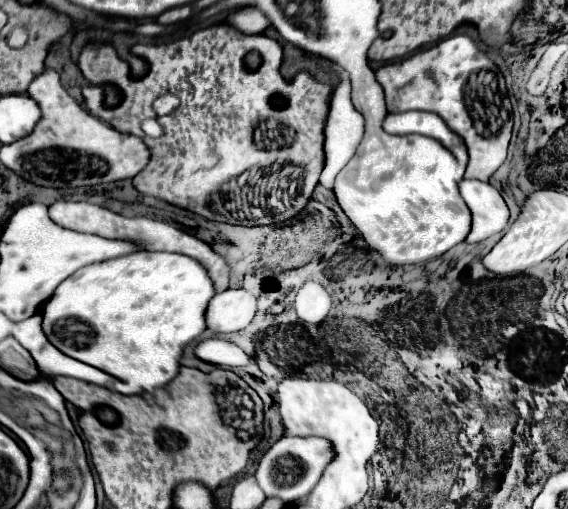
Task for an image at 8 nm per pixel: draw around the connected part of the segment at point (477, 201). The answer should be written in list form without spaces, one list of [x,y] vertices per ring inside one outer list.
[[[462,180],[460,194],[472,212],[472,230],[466,242],[482,242],[498,234],[508,224],[508,206],[490,182]]]

